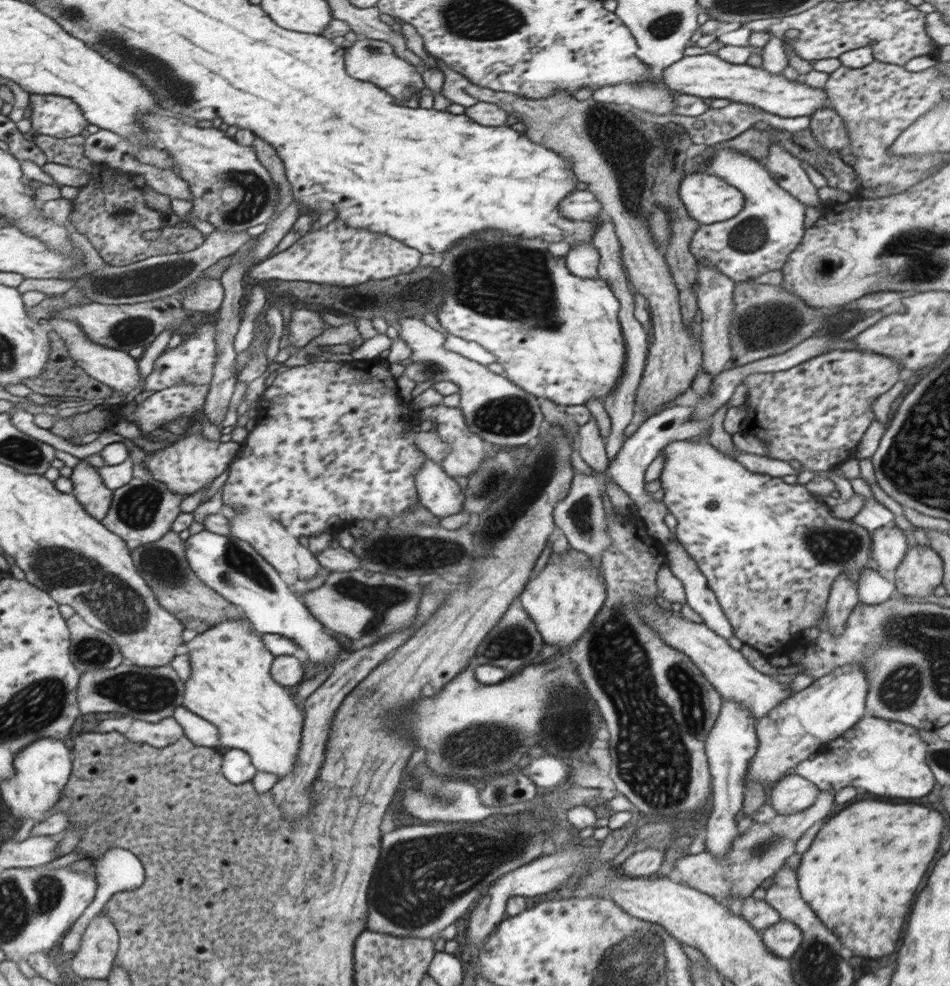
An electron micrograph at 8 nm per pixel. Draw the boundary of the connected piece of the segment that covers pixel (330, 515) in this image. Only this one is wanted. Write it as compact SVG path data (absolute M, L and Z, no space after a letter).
M376 360L349 363L315 362L300 367L290 367L284 373L276 376L272 385L266 388L259 399L255 417L256 428L248 433L244 442L240 443L241 447L229 465L230 473L222 492L223 504L231 507L250 507L256 511L268 512L271 518L280 521L284 528L298 539L300 536L309 537L320 532L329 532L334 535L342 528L356 527L358 520L376 521L380 516L385 516L390 521L392 518L408 512L413 504L420 503L414 477L426 456L410 439L403 437L404 432L412 432L414 426L421 422L418 415L415 414L415 412L418 414L419 411L412 407L411 402L407 404L402 402L396 386L397 379L390 373L389 366L388 361L387 364L383 364L383 362L378 364Z

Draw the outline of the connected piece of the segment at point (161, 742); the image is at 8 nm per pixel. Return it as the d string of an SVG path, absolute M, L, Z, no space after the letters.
M166 717L158 722L134 720L125 734L128 742L148 743L156 748L164 748L185 736L180 724L174 718Z

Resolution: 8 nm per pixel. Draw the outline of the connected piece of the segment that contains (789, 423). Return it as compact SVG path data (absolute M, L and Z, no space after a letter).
M834 349L788 370L757 372L742 382L748 388L744 403L747 410L744 427L749 436L760 438L766 444L768 458L786 462L798 460L810 471L828 471L855 457L860 439L875 419L871 402L907 375L903 366L892 357L858 349Z

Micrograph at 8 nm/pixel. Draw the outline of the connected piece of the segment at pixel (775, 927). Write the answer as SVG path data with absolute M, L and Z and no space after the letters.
M780 920L761 931L764 947L780 958L788 958L800 949L802 931L793 922Z

